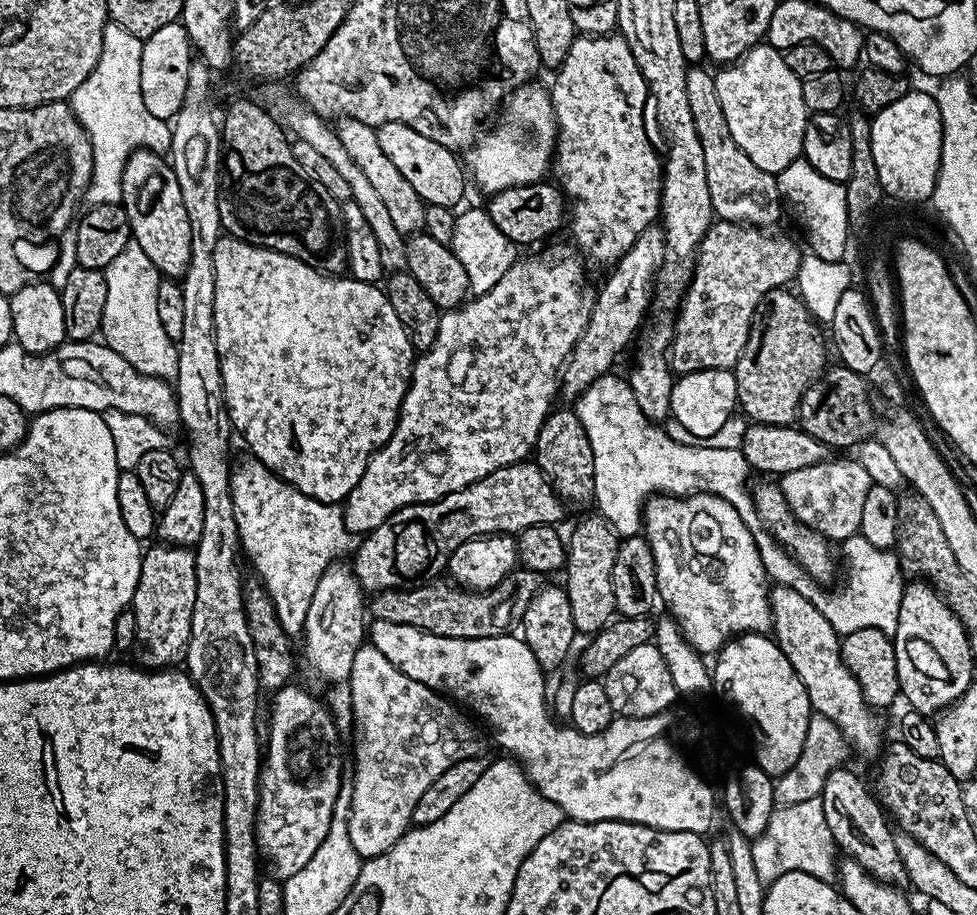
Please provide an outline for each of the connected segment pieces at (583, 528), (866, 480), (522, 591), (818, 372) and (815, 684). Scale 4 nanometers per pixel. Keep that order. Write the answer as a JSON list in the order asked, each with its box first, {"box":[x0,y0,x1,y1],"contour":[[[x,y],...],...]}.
[{"box":[562,514,621,634],"contour":[[[591,514],[569,535],[566,540],[566,571],[562,587],[570,598],[570,610],[574,613],[577,633],[595,634],[613,619],[616,612],[614,602],[614,558],[618,558],[621,537],[599,514]]]},{"box":[778,458,873,542],"contour":[[[832,458],[800,470],[791,470],[779,477],[778,485],[798,522],[829,542],[843,542],[859,533],[862,504],[866,502],[866,494],[872,489],[873,482],[870,474],[855,458]]]},{"box":[370,570,541,638],"contour":[[[513,570],[505,580],[498,582],[498,586],[482,593],[465,590],[447,579],[437,578],[427,584],[419,584],[417,588],[395,588],[375,593],[370,600],[370,612],[377,620],[414,626],[442,638],[494,638],[509,635],[515,629],[512,627],[523,621],[526,606],[530,606],[540,587],[541,573],[527,570]]]},{"box":[734,287,829,425],"contour":[[[787,287],[775,288],[765,294],[762,303],[756,307],[756,316],[752,319],[748,341],[734,369],[739,411],[749,421],[758,424],[795,425],[804,392],[825,375],[826,365],[829,363],[828,352],[824,349],[825,333],[824,336],[820,333],[819,326],[812,321],[813,313],[800,296],[795,291],[788,291],[792,290]]]},{"box":[768,587,882,757],"contour":[[[773,587],[769,591],[768,601],[772,611],[771,635],[782,654],[790,658],[794,674],[802,678],[802,686],[806,686],[813,713],[830,718],[830,722],[838,726],[844,739],[855,751],[857,748],[862,755],[875,757],[882,748],[877,713],[864,697],[862,686],[856,681],[854,674],[850,674],[840,653],[841,637],[834,630],[834,626],[826,622],[826,614],[822,614],[822,610],[818,610],[818,606],[810,602],[810,598],[798,594],[798,590],[793,588]]]}]

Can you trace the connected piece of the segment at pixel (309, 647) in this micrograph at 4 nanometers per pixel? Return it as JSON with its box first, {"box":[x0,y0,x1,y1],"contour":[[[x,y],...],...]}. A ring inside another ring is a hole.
{"box":[302,562,366,684],"contour":[[[333,562],[324,571],[322,578],[318,578],[318,586],[314,589],[314,598],[310,598],[310,610],[306,614],[302,633],[304,660],[308,663],[308,668],[314,675],[321,676],[322,679],[329,680],[332,684],[338,683],[339,680],[347,681],[351,677],[354,654],[358,654],[361,644],[365,643],[366,640],[364,612],[366,616],[366,596],[360,587],[356,573],[352,571],[351,563]]]}

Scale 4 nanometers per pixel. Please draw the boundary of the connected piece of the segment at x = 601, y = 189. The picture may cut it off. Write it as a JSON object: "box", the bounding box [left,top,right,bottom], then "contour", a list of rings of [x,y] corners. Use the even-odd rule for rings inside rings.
{"box":[550,34,662,262],"contour":[[[619,34],[577,35],[554,76],[556,81],[550,84],[558,129],[554,176],[556,172],[559,187],[571,200],[570,228],[572,224],[576,244],[586,255],[609,262],[621,260],[636,239],[657,223],[660,214],[662,156],[656,153],[644,125],[644,107],[650,104],[648,83],[642,78],[642,70],[638,70],[638,62],[634,62],[630,46]]]}

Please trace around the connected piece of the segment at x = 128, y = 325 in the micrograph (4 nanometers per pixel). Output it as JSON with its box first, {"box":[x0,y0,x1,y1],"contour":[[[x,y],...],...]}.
{"box":[100,242,177,381],"contour":[[[129,242],[122,254],[103,269],[103,273],[106,278],[106,310],[100,327],[103,343],[122,354],[134,370],[156,376],[159,380],[175,381],[177,341],[171,340],[166,330],[162,330],[162,318],[158,318],[158,286],[162,277],[154,262],[146,258],[142,246]]]}

